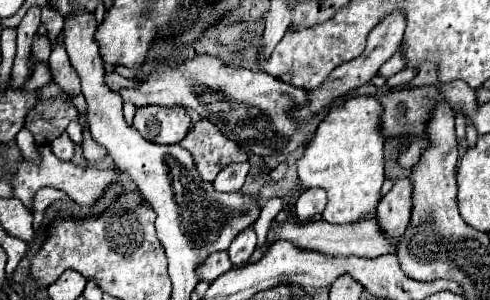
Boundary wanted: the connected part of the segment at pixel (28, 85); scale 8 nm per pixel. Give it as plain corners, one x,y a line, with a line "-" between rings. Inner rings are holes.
35,61
35,69
29,81
24,84
24,88
28,91
34,91
48,84
51,80
51,73
49,67
40,61

